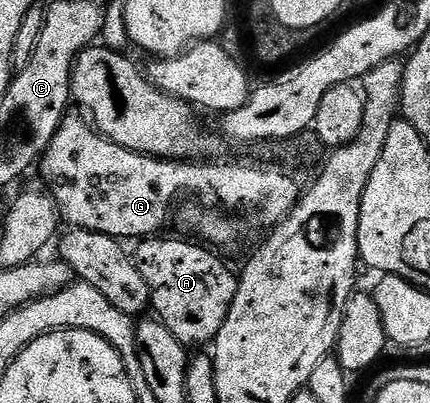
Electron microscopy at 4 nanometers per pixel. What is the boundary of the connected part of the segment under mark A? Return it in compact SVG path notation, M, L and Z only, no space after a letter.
M143 238L134 245L133 259L141 270L145 282L151 287L151 308L154 315L185 346L191 344L210 345L215 335L221 330L225 318L229 314L229 306L237 294L239 281L236 273L227 269L227 264L219 256L214 256L210 247L202 243L190 244L187 240L159 240L163 238Z

